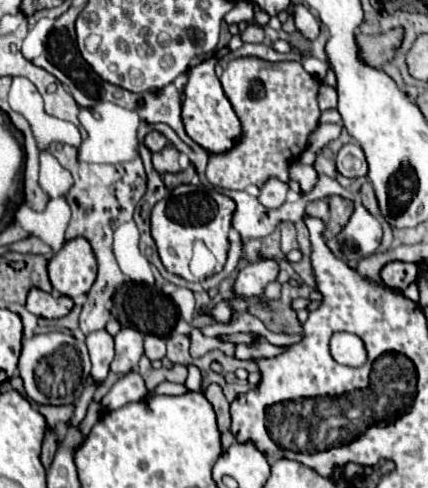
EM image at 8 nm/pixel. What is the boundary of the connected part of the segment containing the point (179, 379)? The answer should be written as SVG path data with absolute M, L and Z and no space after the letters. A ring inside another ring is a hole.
M174 364L172 370L158 370L160 372L160 380L170 380L170 382L176 382L176 384L184 384L186 382L186 366L182 364Z

